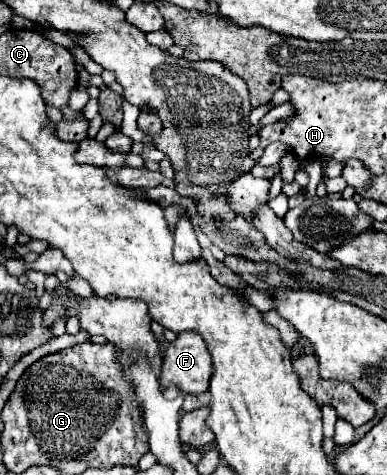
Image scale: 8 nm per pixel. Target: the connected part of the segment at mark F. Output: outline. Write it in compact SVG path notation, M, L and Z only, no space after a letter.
M184 331L168 345L162 361L162 385L178 385L182 393L206 393L212 377L212 357L200 333Z

